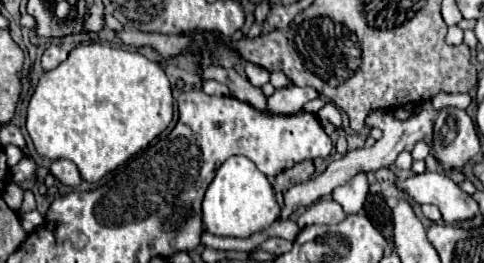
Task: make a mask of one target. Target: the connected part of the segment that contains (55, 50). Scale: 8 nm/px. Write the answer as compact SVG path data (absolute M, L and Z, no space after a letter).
M50 45L50 47L44 51L44 55L42 55L42 69L44 69L44 71L54 69L54 67L58 67L66 57L68 57L68 53L66 53L64 49L60 49L60 47L56 47L56 45Z

